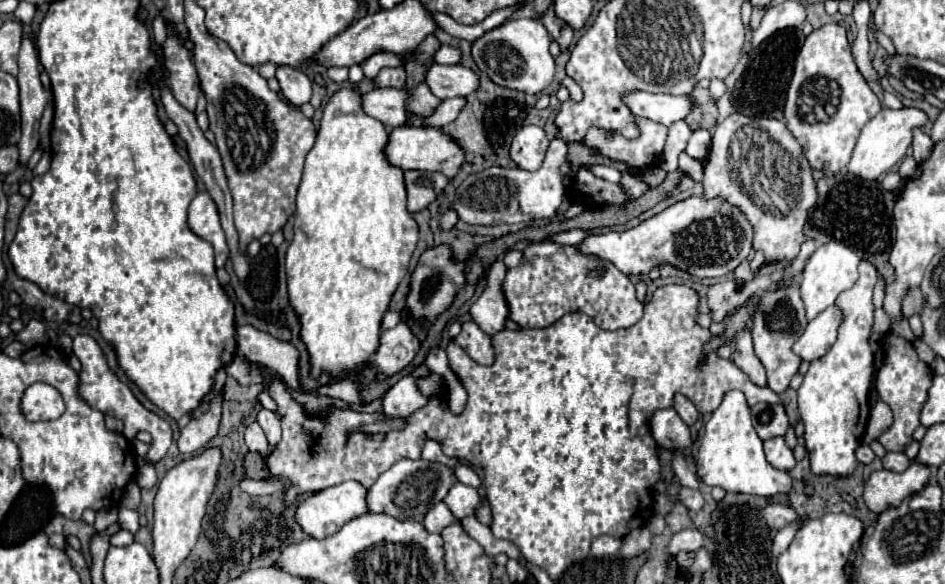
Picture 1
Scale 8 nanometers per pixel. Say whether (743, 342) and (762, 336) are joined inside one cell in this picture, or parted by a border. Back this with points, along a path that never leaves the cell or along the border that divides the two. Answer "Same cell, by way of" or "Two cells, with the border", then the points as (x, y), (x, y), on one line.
Two cells, with the border (750, 329), (752, 333), (755, 355), (759, 358), (759, 361), (761, 361), (762, 366), (765, 368), (768, 386)

